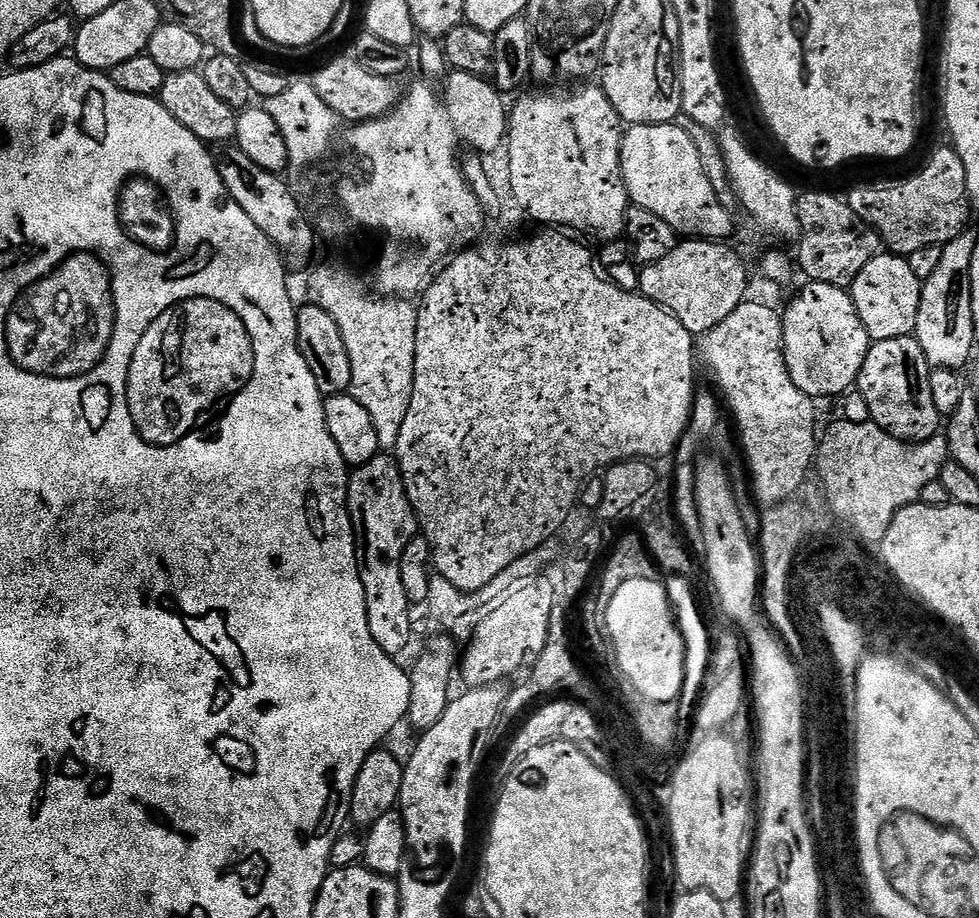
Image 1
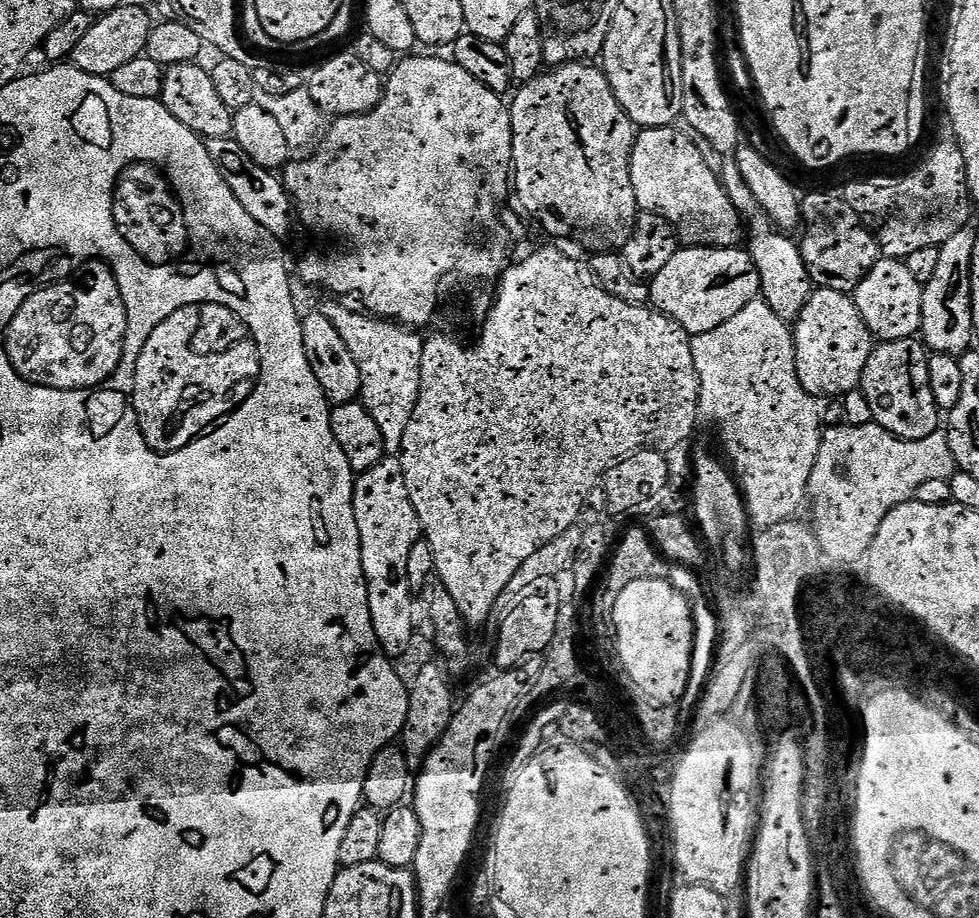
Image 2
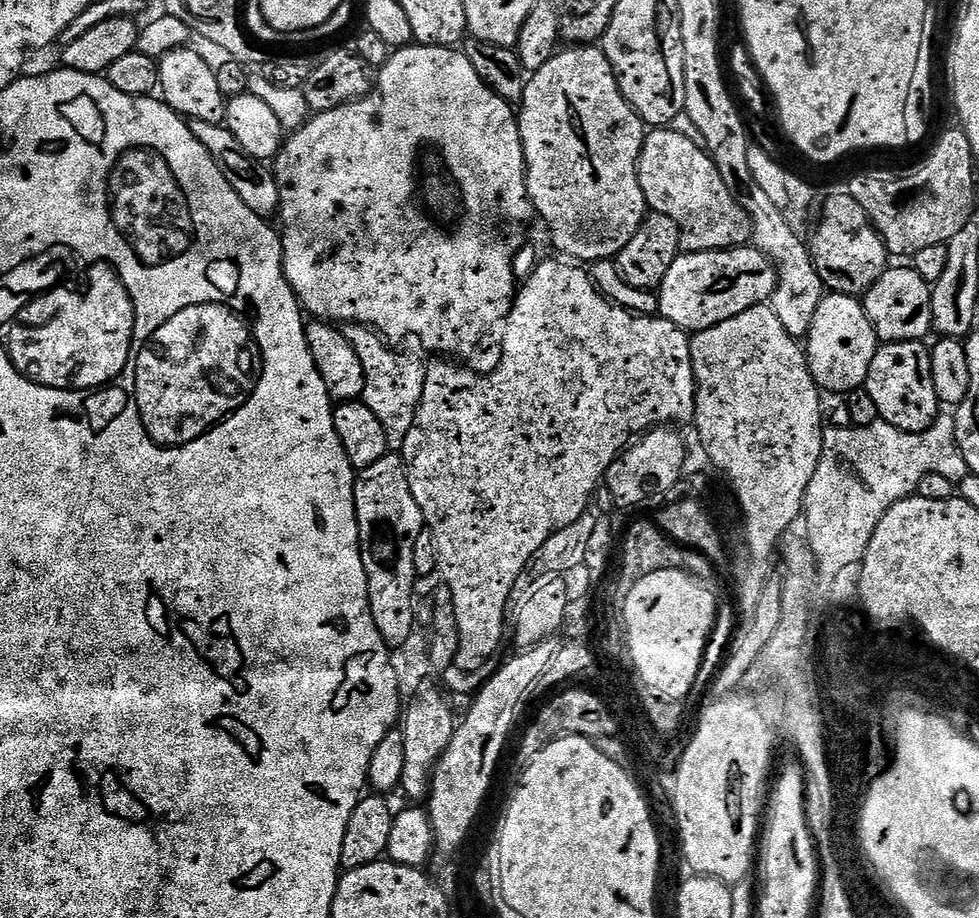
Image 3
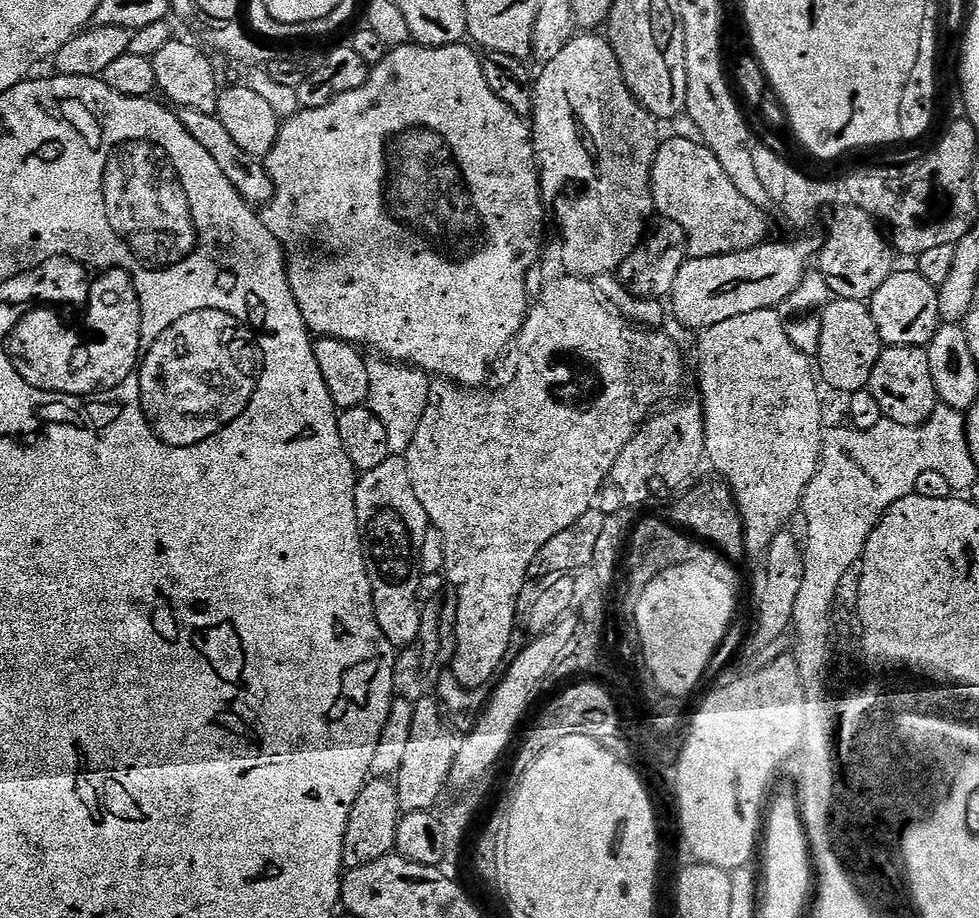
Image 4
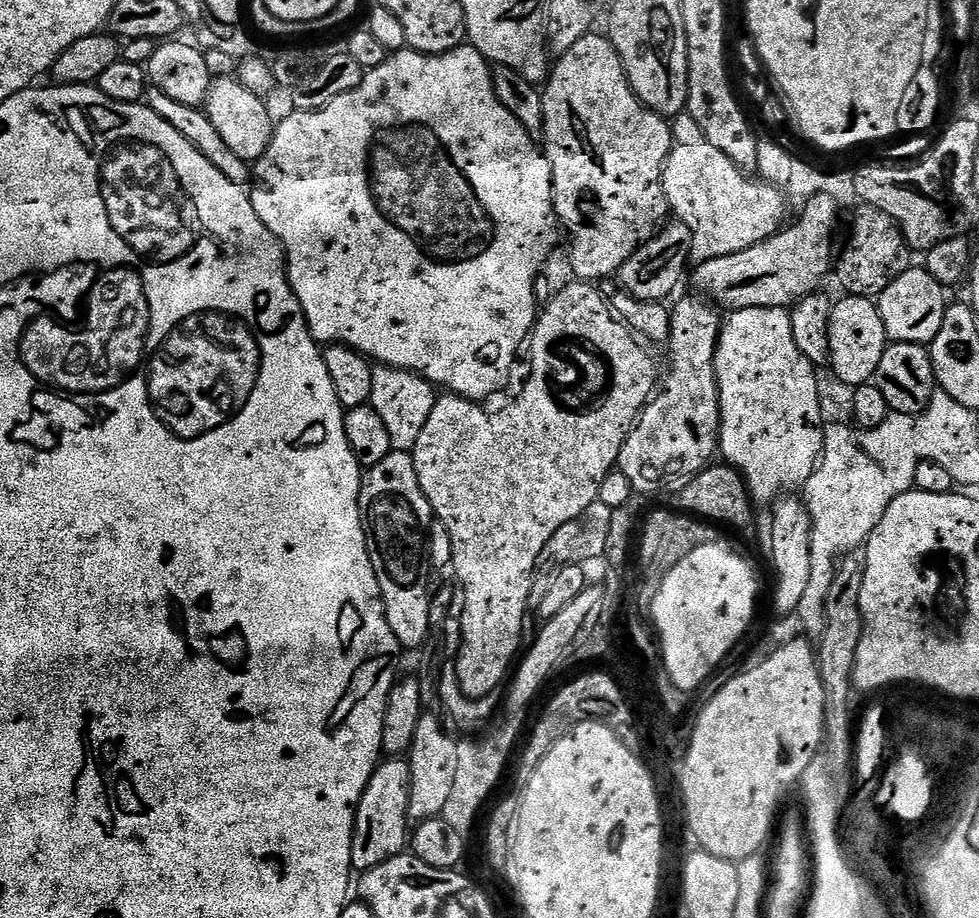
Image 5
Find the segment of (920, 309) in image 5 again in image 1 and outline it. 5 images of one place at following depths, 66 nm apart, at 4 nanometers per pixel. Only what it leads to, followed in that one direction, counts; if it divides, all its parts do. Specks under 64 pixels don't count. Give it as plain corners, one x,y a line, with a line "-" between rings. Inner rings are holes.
881,254
866,264
866,270
858,274
850,291
858,318
862,318
862,326
866,326
872,341
902,338
915,333
921,287
921,280
914,274
914,270
910,270
903,256

